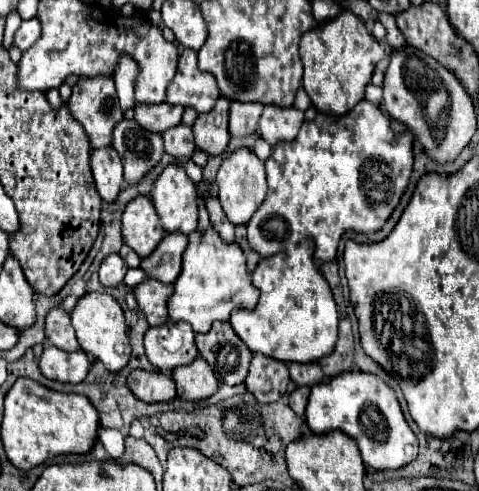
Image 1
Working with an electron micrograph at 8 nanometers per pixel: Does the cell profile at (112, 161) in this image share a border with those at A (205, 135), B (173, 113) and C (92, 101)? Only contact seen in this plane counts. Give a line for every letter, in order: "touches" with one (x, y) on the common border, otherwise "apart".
A: apart
B: apart
C: touches (102, 148)

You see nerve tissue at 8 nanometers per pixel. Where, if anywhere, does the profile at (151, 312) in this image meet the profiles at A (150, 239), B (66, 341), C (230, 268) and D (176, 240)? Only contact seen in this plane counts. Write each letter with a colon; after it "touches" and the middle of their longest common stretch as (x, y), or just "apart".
A: apart
B: apart
C: touches (167, 303)
D: touches (160, 281)

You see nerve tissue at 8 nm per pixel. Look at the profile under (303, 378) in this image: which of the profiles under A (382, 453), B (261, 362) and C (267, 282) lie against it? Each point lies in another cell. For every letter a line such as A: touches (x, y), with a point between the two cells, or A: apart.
A: touches (316, 383)
B: touches (288, 372)
C: touches (302, 363)

